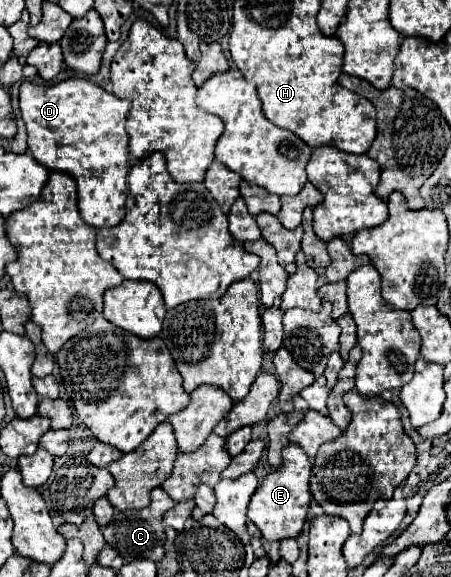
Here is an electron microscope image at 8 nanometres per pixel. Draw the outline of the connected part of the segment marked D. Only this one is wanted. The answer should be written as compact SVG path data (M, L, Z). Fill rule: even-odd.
M65 79L61 83L51 85L37 85L25 81L19 91L19 109L21 117L27 125L29 135L29 149L33 157L53 171L69 173L79 185L79 213L85 223L91 227L113 227L121 223L125 217L125 199L127 199L127 173L131 169L129 155L127 155L127 131L125 119L131 109L127 99L119 99L113 93L107 93L99 85L87 79Z

